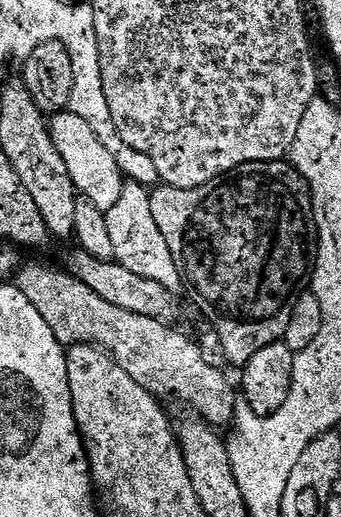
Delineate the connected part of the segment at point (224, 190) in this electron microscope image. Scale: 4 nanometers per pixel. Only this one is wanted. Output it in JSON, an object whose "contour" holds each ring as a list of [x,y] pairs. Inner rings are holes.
{"contour":[[[277,161],[247,163],[194,189],[167,185],[157,188],[150,194],[150,213],[154,213],[154,221],[166,237],[166,245],[170,245],[181,284],[186,291],[188,287],[197,309],[216,330],[225,357],[236,369],[242,369],[254,353],[283,340],[290,313],[294,313],[298,297],[305,295],[312,282],[320,240],[308,182],[291,162]]]}

